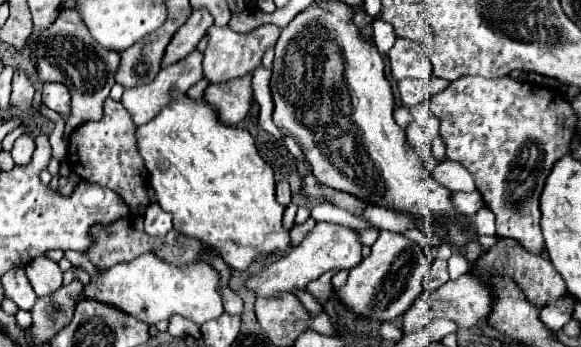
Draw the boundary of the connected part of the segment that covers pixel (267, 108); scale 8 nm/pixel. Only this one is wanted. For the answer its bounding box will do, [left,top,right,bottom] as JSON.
[253,69,283,137]

